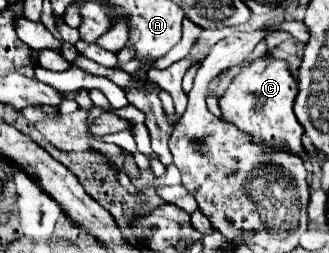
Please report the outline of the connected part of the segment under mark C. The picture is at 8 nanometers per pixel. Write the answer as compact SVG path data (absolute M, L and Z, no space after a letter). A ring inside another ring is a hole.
M263 56L253 60L251 64L243 66L243 70L231 80L225 94L219 98L221 108L221 122L237 126L243 134L251 136L253 142L261 150L273 152L303 152L303 126L295 118L293 102L297 96L297 82L291 76L287 62Z

